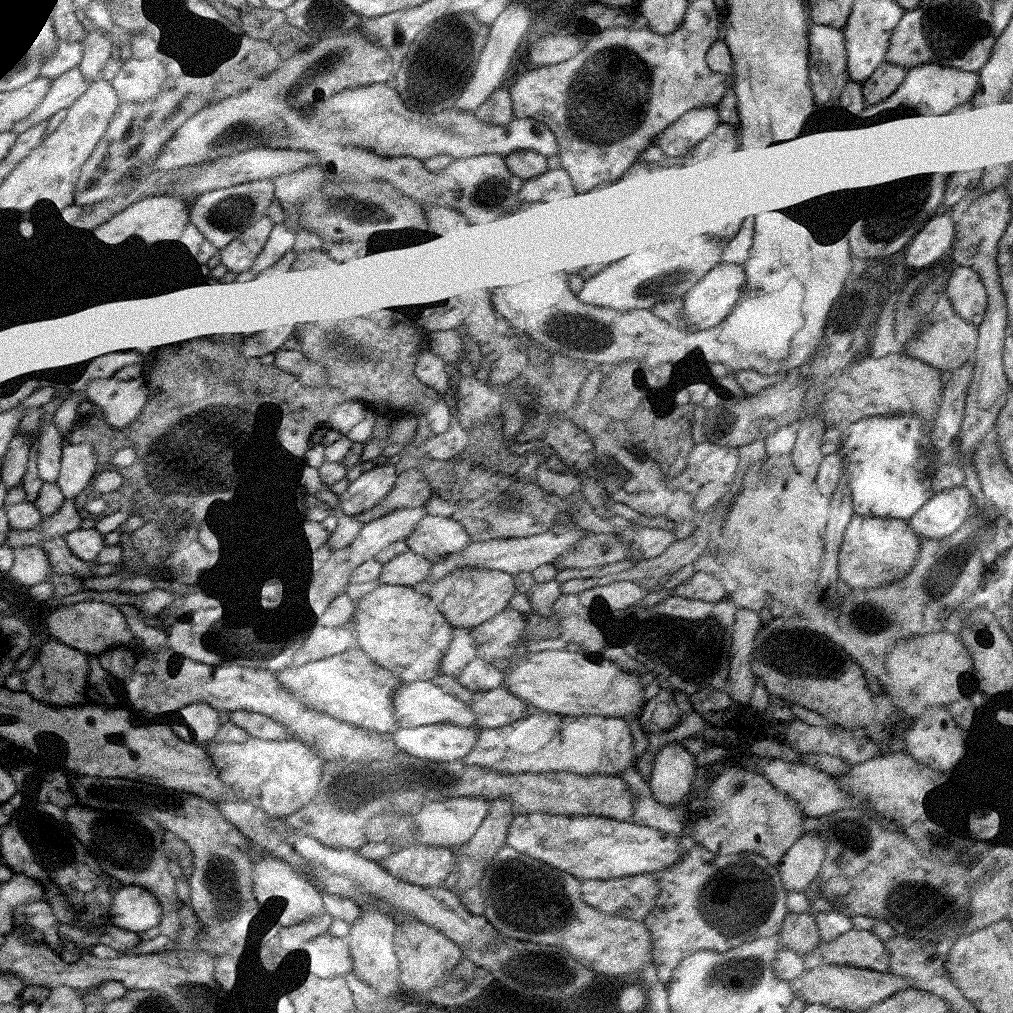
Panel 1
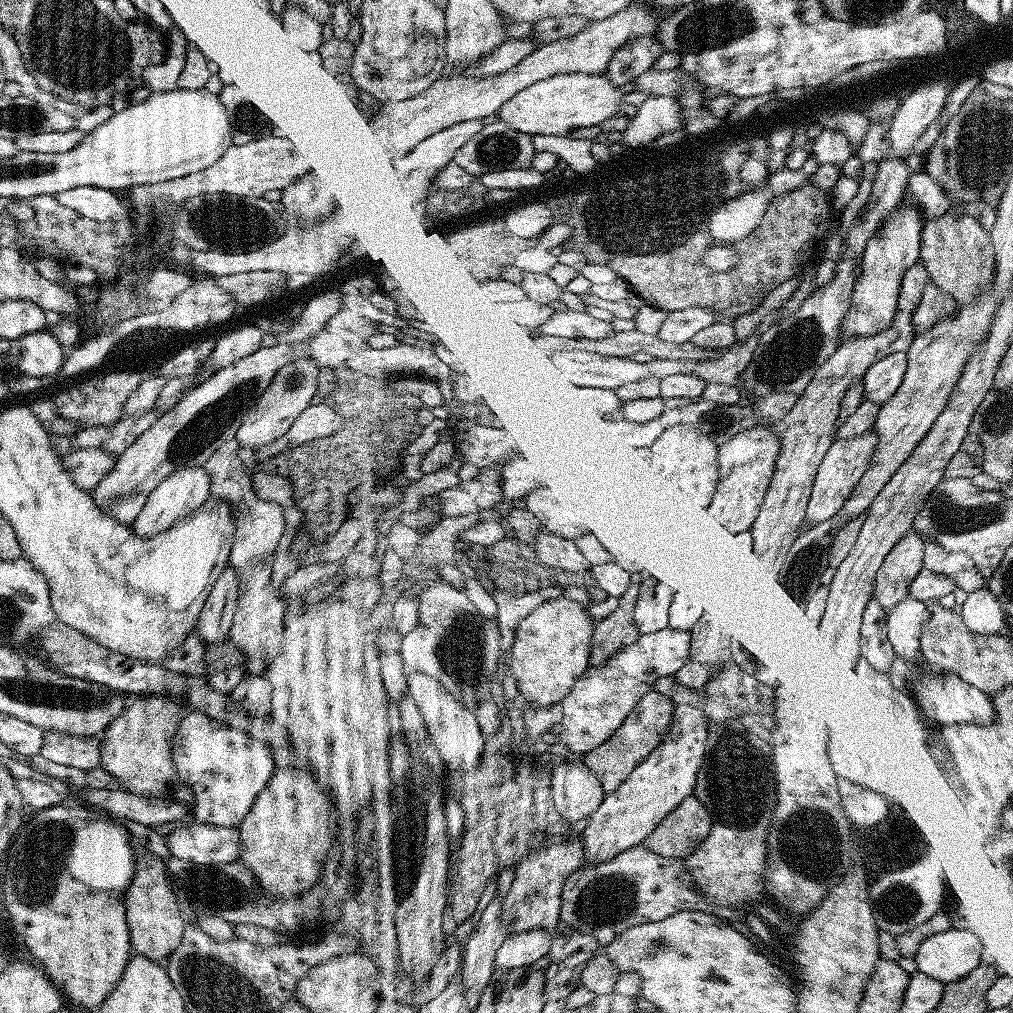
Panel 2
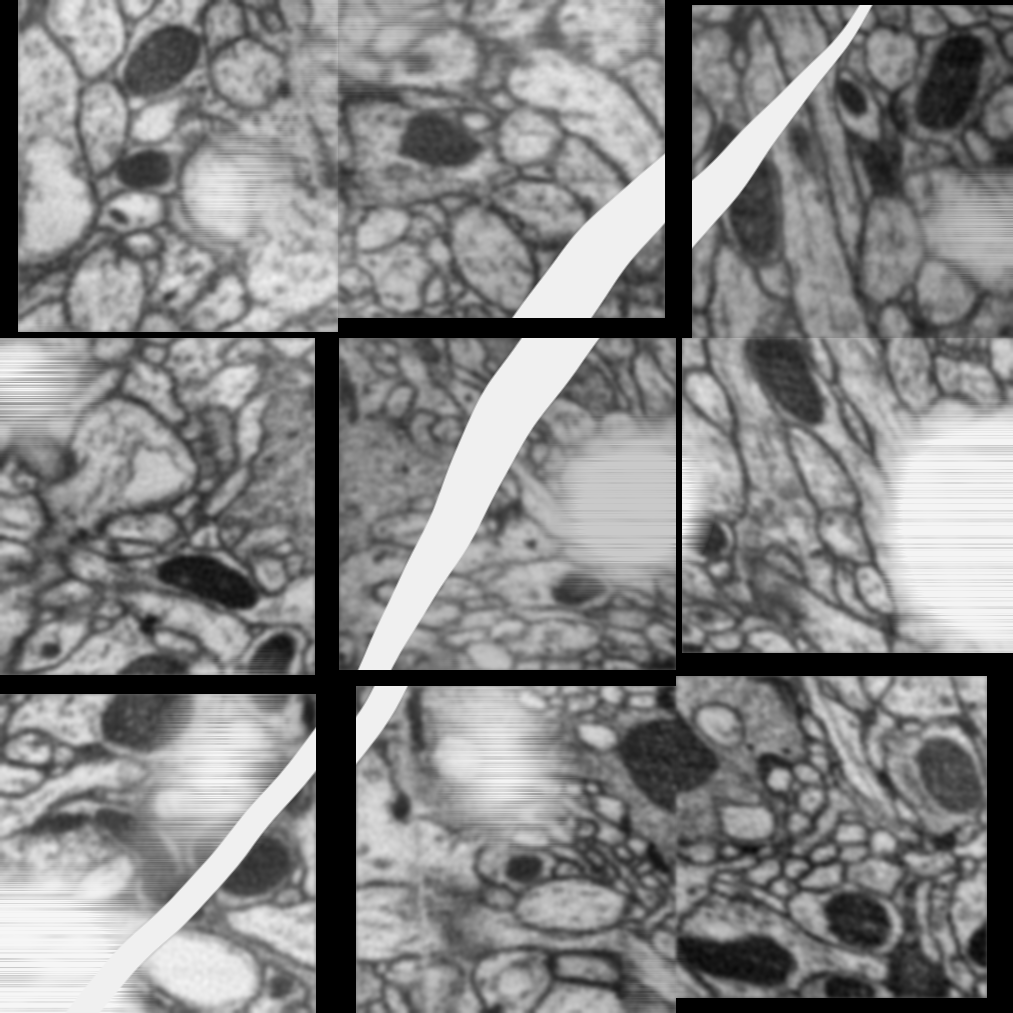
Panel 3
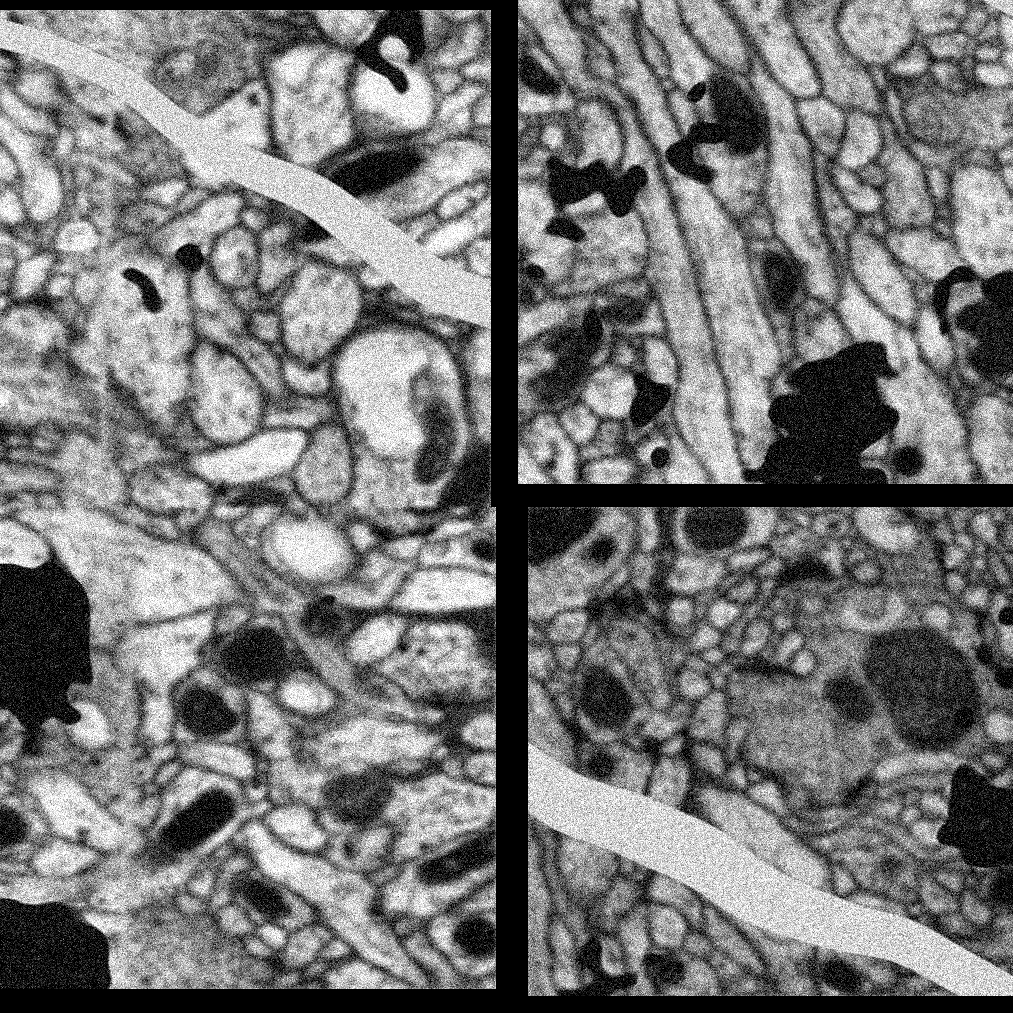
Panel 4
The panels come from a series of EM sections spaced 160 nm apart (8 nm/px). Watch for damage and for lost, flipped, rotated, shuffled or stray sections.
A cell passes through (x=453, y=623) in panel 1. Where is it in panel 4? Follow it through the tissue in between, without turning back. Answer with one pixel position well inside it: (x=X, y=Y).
(x=938, y=5)

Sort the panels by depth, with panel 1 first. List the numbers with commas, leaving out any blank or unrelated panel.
1, 2, 3, 4

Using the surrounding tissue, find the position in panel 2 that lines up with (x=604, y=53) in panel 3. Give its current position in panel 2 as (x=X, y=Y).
(x=630, y=871)

